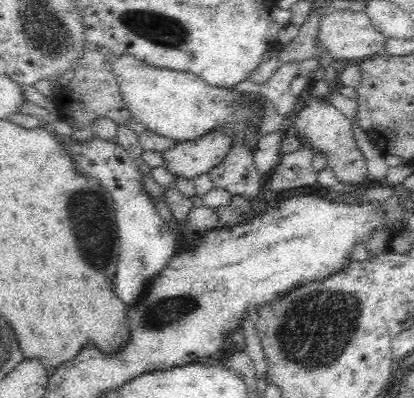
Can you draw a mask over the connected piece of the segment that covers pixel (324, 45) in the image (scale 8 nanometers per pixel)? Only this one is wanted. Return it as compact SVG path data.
M338 9L321 16L316 43L322 51L328 52L336 60L359 62L366 57L383 53L384 43L388 40L372 23L364 11Z

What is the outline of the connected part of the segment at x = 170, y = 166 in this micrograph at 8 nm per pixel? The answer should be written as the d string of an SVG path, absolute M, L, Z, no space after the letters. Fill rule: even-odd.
M217 128L196 140L176 143L176 146L161 152L163 166L172 176L188 180L209 173L224 160L232 148L234 136L236 135L232 131L228 133L226 128Z

